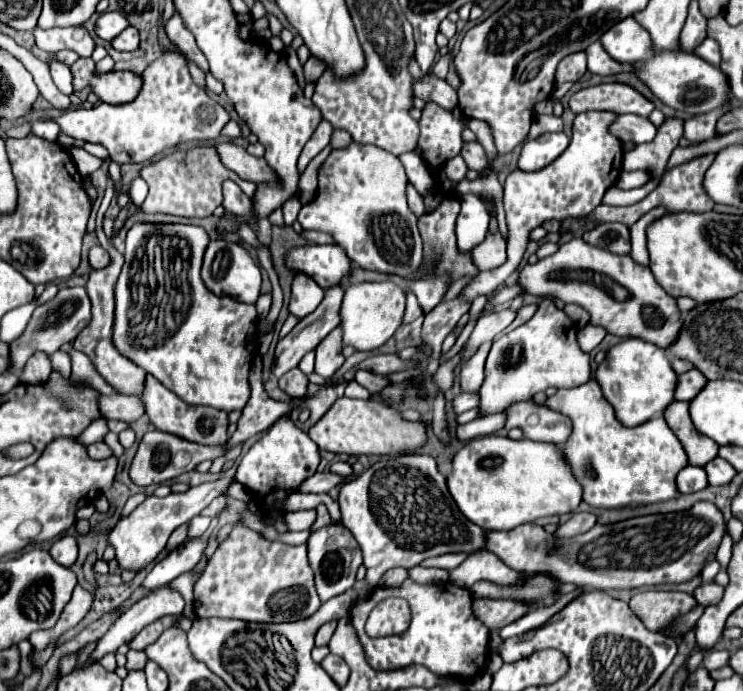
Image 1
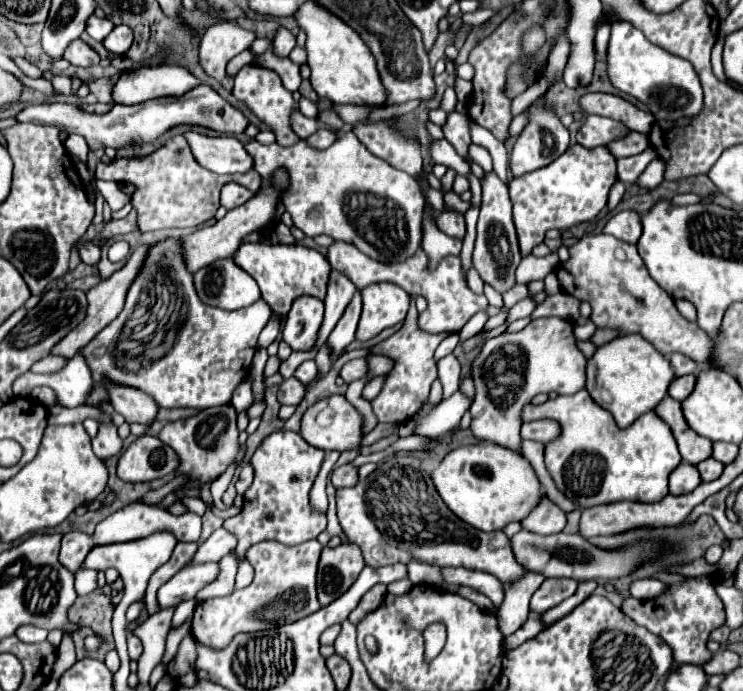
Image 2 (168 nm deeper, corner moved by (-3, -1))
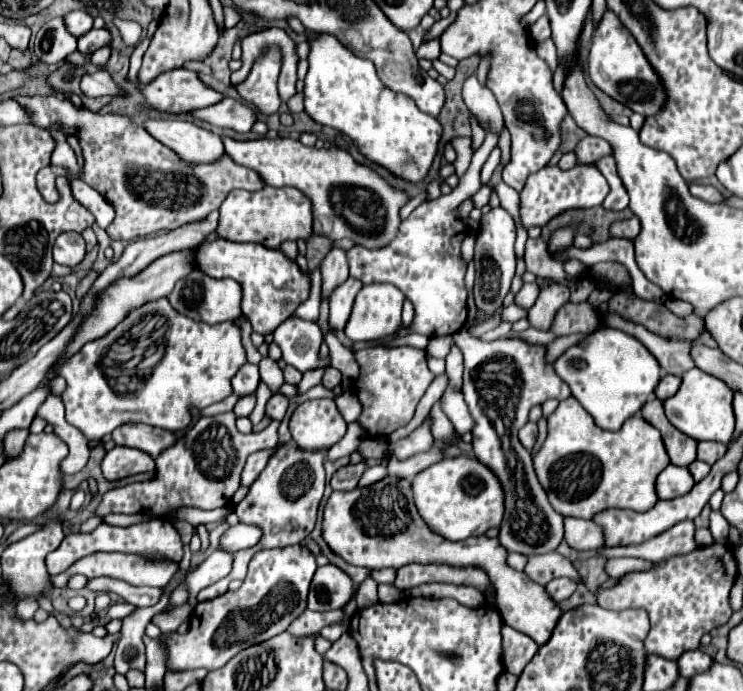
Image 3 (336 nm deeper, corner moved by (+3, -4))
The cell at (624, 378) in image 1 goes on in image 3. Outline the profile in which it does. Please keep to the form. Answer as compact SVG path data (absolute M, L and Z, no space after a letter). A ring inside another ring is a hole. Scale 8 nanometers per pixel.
M601 329L569 347L569 351L555 361L555 371L571 387L573 397L583 409L593 415L595 423L607 431L617 431L629 417L637 415L661 381L657 359L645 351L645 345L619 329Z

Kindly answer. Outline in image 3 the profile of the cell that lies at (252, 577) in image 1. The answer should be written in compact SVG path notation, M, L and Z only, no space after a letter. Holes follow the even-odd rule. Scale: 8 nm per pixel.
M291 545L291 547L283 547L283 549L263 549L263 551L259 551L251 559L247 577L237 591L227 591L225 595L219 595L211 601L199 603L191 613L189 631L185 635L178 633L162 635L166 647L169 649L167 667L175 669L175 671L197 669L197 667L205 667L209 671L219 669L241 649L245 649L249 645L255 645L255 643L261 643L261 641L267 641L267 639L283 633L291 625L291 621L297 619L305 611L307 591L309 591L309 583L313 579L315 569L317 569L315 555L305 545Z

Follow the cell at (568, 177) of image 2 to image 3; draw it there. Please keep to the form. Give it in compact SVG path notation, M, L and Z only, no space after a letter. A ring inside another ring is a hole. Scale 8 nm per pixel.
M577 163L573 169L563 171L557 165L547 165L541 171L529 175L523 191L519 193L521 203L519 203L519 221L525 229L531 227L543 227L547 225L553 217L569 211L569 209L591 209L597 207L605 201L609 193L609 185L605 177L597 171L595 165L585 165Z

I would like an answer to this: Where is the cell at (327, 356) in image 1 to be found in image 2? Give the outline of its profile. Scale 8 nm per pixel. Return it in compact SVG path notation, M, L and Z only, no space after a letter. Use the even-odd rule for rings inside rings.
M357 290L353 300L349 302L349 306L343 312L343 318L337 322L337 326L333 328L333 332L329 336L329 346L333 350L333 354L331 354L333 362L341 356L345 346L355 340L355 330L357 330L359 316L361 316L361 292Z

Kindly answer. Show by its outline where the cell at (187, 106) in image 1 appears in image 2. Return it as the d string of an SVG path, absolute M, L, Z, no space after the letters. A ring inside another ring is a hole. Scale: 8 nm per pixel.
M199 86L187 92L187 96L179 98L163 98L163 100L149 100L137 106L119 106L115 104L107 114L97 116L97 114L87 114L85 110L73 106L73 104L61 104L61 102L45 102L45 104L29 104L25 106L17 116L17 122L31 122L31 124L49 124L59 130L65 130L69 134L81 134L87 138L87 144L91 150L99 146L111 146L111 148L121 148L127 146L129 142L153 142L161 134L165 134L169 128L177 124L197 124L205 126L211 130L217 130L221 134L241 134L245 132L249 120L245 114L237 108L231 106L225 98L221 98L211 86Z

